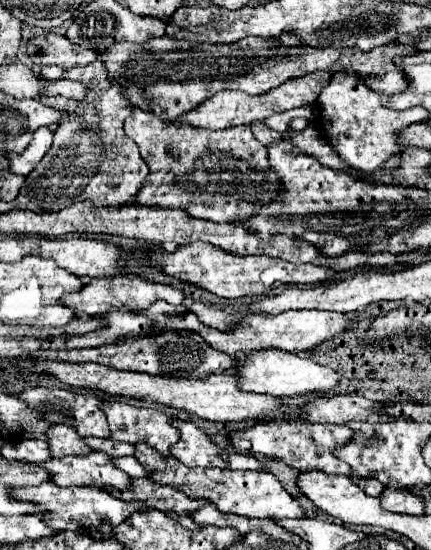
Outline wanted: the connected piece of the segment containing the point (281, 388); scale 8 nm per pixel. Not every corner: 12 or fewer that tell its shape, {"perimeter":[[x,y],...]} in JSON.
{"perimeter":[[283,350],[245,356],[241,388],[273,396],[333,390],[339,374]]}

